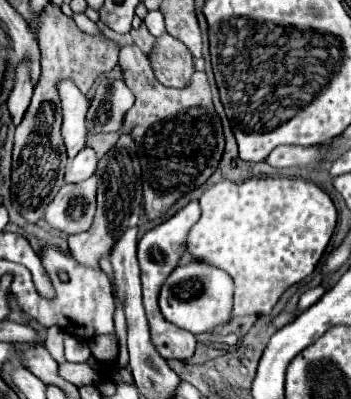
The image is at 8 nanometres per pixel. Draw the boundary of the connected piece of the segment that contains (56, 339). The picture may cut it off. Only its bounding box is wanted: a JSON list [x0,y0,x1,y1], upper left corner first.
[45,328,65,364]

